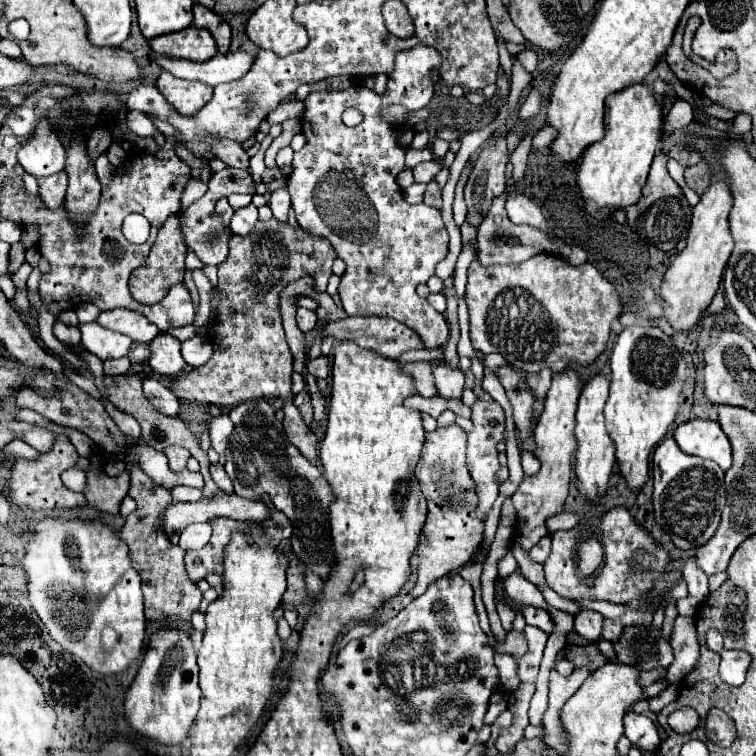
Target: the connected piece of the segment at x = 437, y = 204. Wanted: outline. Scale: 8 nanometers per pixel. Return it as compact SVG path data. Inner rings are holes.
M436 180L428 182L428 188L424 192L424 204L432 206L432 208L442 208L442 188L438 186Z

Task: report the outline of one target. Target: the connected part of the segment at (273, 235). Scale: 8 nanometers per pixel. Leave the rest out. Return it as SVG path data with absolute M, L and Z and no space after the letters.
M274 218L268 222L258 222L246 238L230 236L228 248L230 250L228 250L226 262L218 264L218 280L220 280L218 284L220 288L224 288L224 292L228 292L228 304L220 308L220 320L216 320L214 324L216 328L216 340L212 340L214 354L204 366L194 368L192 372L184 376L178 376L172 384L172 392L182 400L204 400L216 406L236 406L236 404L257 399L282 400L282 410L286 414L284 430L288 434L288 440L292 440L292 444L302 452L302 456L308 462L318 464L318 450L316 450L318 438L304 424L302 414L296 408L294 396L292 396L294 358L286 344L286 336L284 336L284 328L282 328L282 320L278 312L278 294L280 294L280 288L284 288L284 284L298 280L302 276L310 276L314 280L314 288L318 292L324 292L328 278L332 276L332 262L336 260L336 252L328 240L318 236L308 236L304 230L300 228L294 230L288 224L278 224L278 220Z

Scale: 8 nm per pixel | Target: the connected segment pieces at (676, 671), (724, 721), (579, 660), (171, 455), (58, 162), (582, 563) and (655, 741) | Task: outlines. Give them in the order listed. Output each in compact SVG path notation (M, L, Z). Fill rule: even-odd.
M678 616L674 620L670 646L678 654L678 660L674 660L670 664L666 678L670 684L678 686L686 678L686 674L700 662L700 648L698 648L698 640L696 640L694 618Z
M712 708L706 716L706 738L718 746L730 746L736 738L734 720L718 708Z
M590 644L590 646L566 646L564 650L562 650L562 654L564 654L564 658L566 660L570 660L576 668L588 668L590 672L594 672L596 668L600 668L600 666L604 666L606 662L608 662L608 658L604 658L600 652L598 652L598 648L596 648L596 644Z
M168 446L168 448L164 450L164 454L168 456L170 470L172 470L172 472L178 472L178 474L186 468L186 462L188 462L188 458L190 458L190 452L188 452L186 448L182 448L182 446Z
M36 128L34 138L20 148L18 160L34 178L46 178L66 168L66 150L48 128Z
M588 538L580 544L580 550L578 550L578 568L582 574L592 574L598 564L602 562L602 546L596 538Z
M630 710L624 716L624 726L626 726L624 734L634 746L640 746L640 748L644 748L648 752L658 750L662 740L660 740L660 734L658 734L658 726L656 726L656 722L652 718Z

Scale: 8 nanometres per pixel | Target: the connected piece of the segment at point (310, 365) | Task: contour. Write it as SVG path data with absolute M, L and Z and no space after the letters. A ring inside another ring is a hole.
M320 356L312 362L306 362L306 370L310 374L314 374L316 378L328 378L330 376L330 362L328 362L326 356Z

